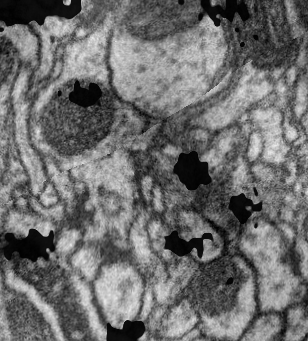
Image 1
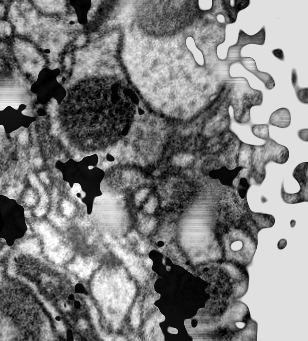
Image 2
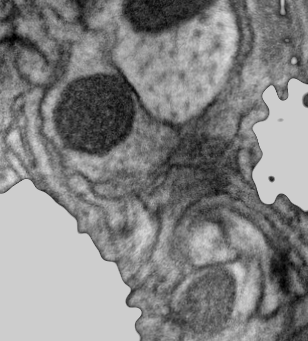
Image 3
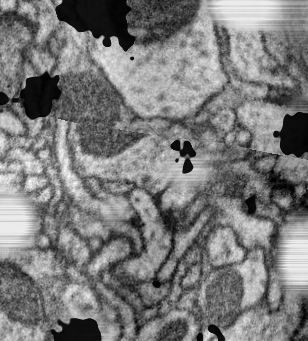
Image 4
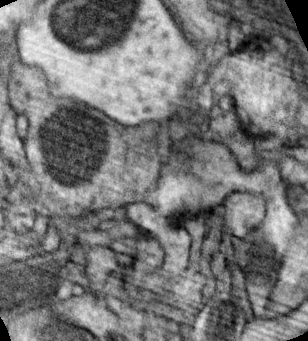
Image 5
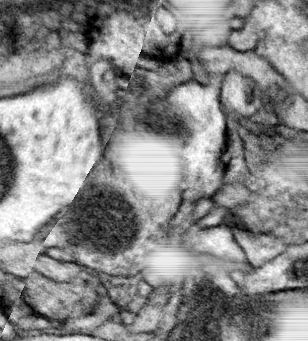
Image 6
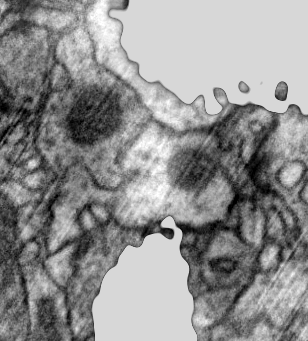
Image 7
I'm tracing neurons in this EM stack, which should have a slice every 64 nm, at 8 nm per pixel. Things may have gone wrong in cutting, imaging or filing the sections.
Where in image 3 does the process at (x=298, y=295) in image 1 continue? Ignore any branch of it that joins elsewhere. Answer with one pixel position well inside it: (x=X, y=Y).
(x=247, y=238)

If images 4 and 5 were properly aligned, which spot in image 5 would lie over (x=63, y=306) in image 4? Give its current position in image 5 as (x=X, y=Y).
(x=121, y=338)

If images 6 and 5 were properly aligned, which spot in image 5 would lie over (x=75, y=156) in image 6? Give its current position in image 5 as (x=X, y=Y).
(x=148, y=99)

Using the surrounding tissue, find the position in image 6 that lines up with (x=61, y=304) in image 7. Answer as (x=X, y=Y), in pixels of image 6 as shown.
(x=299, y=249)

